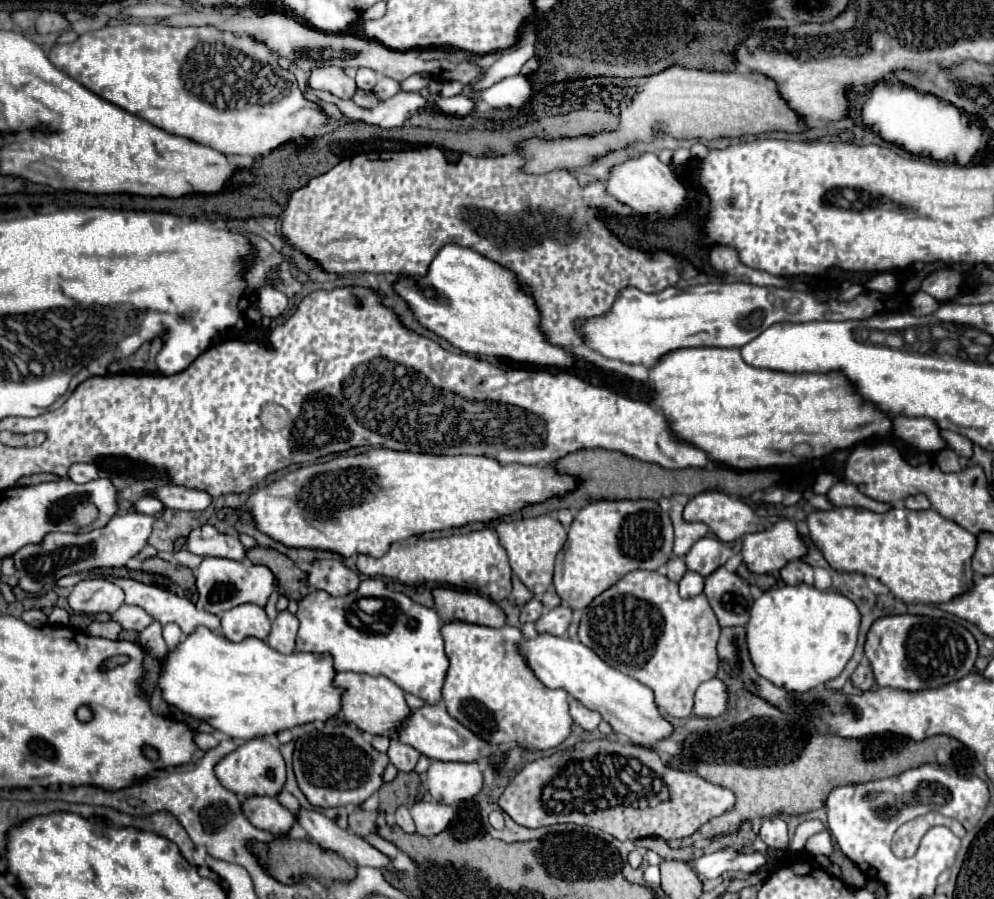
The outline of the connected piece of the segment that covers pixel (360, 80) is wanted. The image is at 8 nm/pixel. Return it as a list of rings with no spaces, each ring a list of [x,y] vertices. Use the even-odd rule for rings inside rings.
[[[358,68],[358,74],[356,74],[356,84],[358,86],[364,86],[364,88],[372,88],[372,84],[378,82],[378,74],[370,68]]]

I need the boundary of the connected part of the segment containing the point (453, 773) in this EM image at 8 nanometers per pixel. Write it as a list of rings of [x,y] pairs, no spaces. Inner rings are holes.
[[[432,760],[426,772],[426,786],[436,802],[464,802],[480,794],[482,772],[478,764]]]

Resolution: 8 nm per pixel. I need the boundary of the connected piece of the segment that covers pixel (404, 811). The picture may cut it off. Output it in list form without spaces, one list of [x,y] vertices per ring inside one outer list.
[[[400,806],[395,813],[395,824],[398,825],[404,832],[408,834],[414,834],[416,828],[414,828],[414,820],[410,816],[410,810],[406,806]]]

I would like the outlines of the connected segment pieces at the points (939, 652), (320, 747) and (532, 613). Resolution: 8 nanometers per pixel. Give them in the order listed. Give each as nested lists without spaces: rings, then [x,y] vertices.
[[[896,614],[882,616],[874,626],[870,626],[864,654],[870,660],[876,686],[918,692],[946,686],[970,674],[978,656],[978,646],[974,636],[952,620]]]
[[[328,726],[296,740],[294,774],[300,790],[316,808],[362,804],[382,786],[382,772],[388,756],[374,750],[370,740],[356,726]]]
[[[532,598],[530,602],[526,602],[520,610],[520,622],[526,624],[526,622],[536,622],[540,618],[540,614],[544,612],[544,606],[538,598]]]

